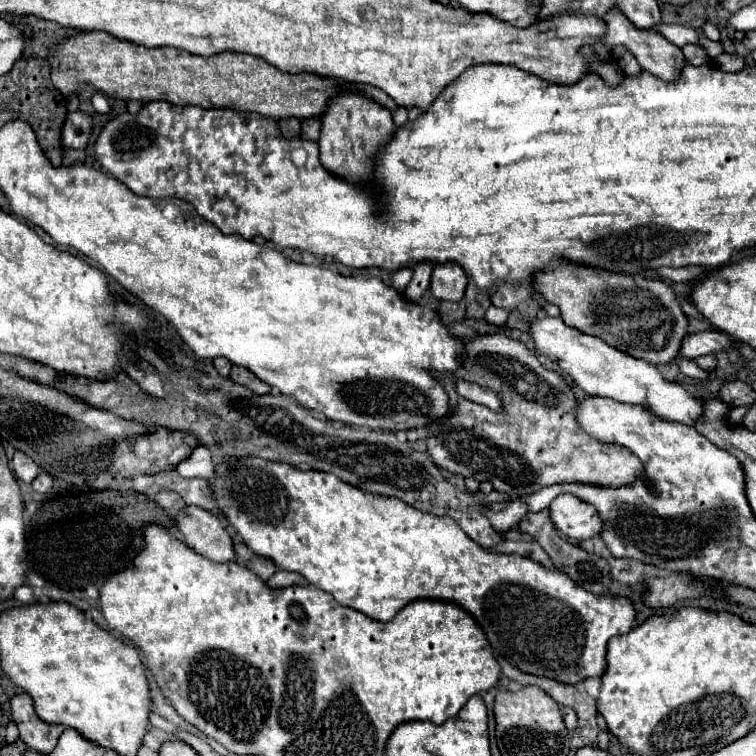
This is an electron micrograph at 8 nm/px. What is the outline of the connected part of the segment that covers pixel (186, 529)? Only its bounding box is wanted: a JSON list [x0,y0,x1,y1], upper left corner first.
[176,505,238,563]

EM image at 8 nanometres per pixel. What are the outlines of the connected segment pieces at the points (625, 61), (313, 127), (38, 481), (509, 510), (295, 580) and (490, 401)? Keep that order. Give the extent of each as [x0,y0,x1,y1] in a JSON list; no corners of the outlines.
[[622,53,642,75],[302,119,322,141],[32,473,52,493],[482,501,528,535],[266,569,308,589],[456,379,502,411]]

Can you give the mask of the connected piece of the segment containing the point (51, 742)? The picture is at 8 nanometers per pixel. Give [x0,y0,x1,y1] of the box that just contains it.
[10,693,64,753]

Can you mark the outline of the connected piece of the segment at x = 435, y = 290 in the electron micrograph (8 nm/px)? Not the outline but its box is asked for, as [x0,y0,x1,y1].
[430,261,466,301]

